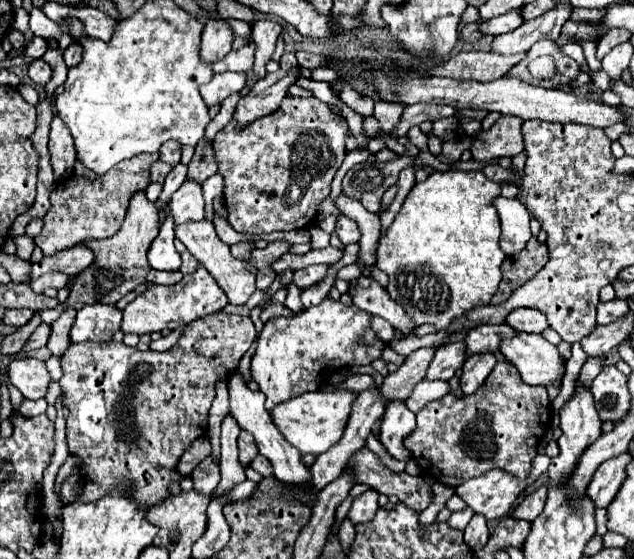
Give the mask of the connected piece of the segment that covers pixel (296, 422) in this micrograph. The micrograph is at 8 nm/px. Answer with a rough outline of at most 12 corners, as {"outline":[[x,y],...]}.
{"outline":[[351,391],[303,393],[271,409],[299,453],[341,439]]}

